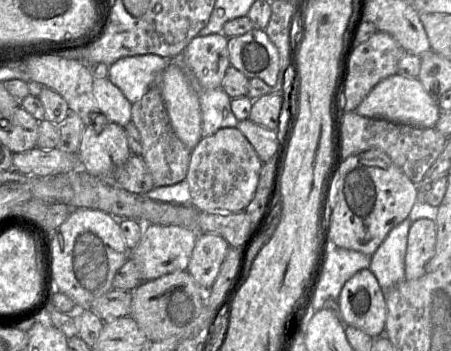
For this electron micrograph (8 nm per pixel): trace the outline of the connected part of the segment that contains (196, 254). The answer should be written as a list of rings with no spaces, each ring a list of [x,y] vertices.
[[[198,234],[186,271],[205,291],[215,282],[230,245],[220,235]]]

